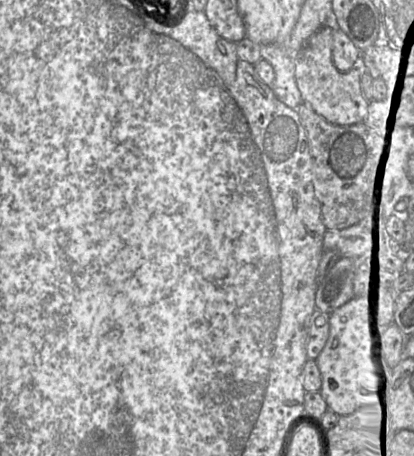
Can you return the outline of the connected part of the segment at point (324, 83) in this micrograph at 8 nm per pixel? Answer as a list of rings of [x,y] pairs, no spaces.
[[[321,27],[305,40],[295,59],[295,78],[302,100],[328,122],[351,125],[362,122],[367,116],[369,102],[361,87],[361,74],[357,68],[341,72],[333,63],[333,30]]]

